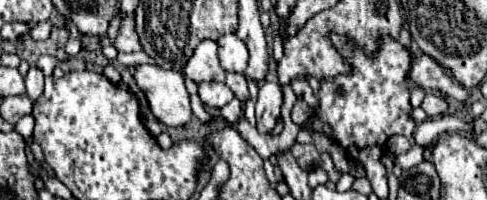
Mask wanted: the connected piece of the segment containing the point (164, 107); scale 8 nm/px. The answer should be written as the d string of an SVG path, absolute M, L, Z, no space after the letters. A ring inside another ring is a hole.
M134 65L134 81L144 91L150 109L160 123L180 127L192 119L190 97L180 71L156 65Z

